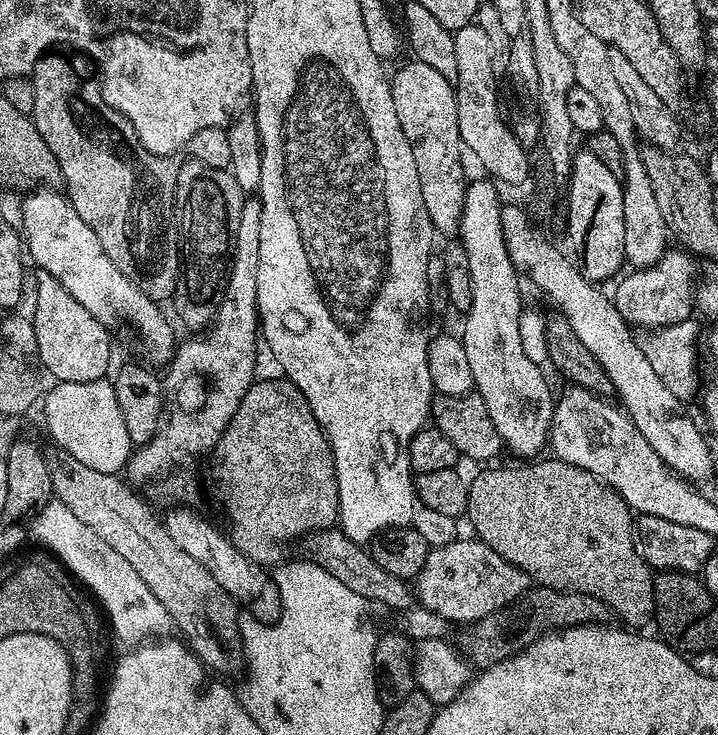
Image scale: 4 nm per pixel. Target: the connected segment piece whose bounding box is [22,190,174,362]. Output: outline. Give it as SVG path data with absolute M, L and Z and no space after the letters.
M36 190L22 200L23 235L26 237L26 252L36 259L36 268L45 268L94 316L103 322L121 320L140 335L140 340L163 362L171 361L174 353L172 328L164 317L157 301L151 300L102 250L98 234L78 218L67 195L56 190Z

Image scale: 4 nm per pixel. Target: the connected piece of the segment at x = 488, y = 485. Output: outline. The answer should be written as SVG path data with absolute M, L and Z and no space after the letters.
M555 458L537 459L535 462L528 462L525 468L492 468L496 466L488 466L485 472L480 472L476 477L471 477L468 485L468 510L467 519L472 519L472 528L475 535L486 546L490 546L490 550L494 550L506 562L510 562L513 568L522 570L528 575L529 581L533 585L541 588L549 588L550 590L558 590L559 592L577 592L578 594L590 594L590 598L598 598L608 608L609 613L621 616L623 623L632 630L644 630L647 624L653 623L656 615L656 582L654 579L653 569L649 568L644 557L640 555L638 547L638 536L634 531L634 513L628 507L628 503L617 494L608 484L603 484L594 474L590 474L586 470L582 470L578 466L574 466L565 460L557 460Z

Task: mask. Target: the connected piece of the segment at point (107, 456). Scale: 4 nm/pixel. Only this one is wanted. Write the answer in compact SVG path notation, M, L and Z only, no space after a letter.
M106 378L88 383L58 382L45 393L42 407L53 440L74 459L92 470L117 475L131 459L133 443L118 407L115 385Z

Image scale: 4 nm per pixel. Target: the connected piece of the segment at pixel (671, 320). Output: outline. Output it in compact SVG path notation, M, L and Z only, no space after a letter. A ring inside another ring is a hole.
M682 250L669 251L660 259L653 268L643 268L633 271L633 276L628 276L616 288L614 303L618 314L633 329L652 328L659 330L668 328L689 319L694 312L694 270L693 259Z

